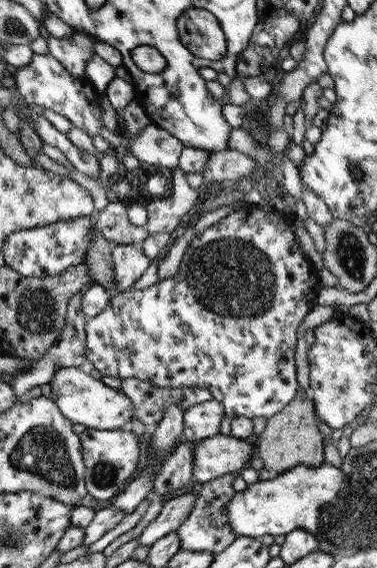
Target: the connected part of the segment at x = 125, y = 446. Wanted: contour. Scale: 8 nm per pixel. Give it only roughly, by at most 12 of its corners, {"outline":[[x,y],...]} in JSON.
{"outline":[[129,427],[79,434],[86,488],[113,500],[139,465]]}

